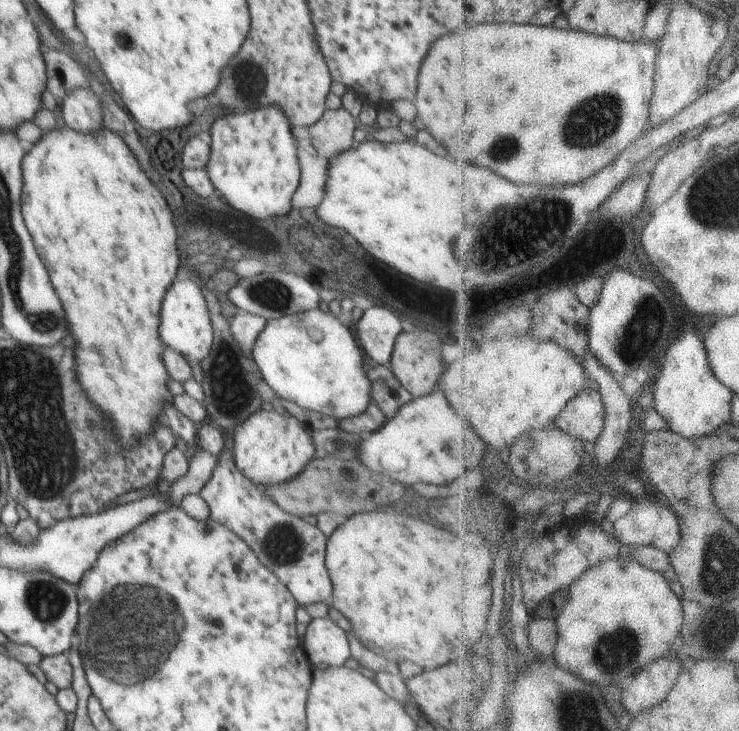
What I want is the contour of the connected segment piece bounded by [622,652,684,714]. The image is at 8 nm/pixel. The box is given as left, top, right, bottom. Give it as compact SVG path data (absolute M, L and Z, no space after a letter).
M675 652L658 659L640 671L631 683L623 688L624 704L632 714L652 710L654 706L668 700L670 692L678 684L684 666Z

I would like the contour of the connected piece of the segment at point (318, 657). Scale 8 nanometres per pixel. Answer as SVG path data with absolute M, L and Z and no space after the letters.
M329 616L312 619L305 634L304 648L308 652L313 669L316 669L318 664L342 667L350 658L347 632Z

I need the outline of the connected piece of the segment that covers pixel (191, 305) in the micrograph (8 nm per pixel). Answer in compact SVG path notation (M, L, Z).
M175 280L167 290L163 298L158 334L166 347L179 352L188 360L196 360L200 363L210 355L213 344L210 312L203 292L200 292L200 288L196 288L196 284L192 284L192 281L177 282Z

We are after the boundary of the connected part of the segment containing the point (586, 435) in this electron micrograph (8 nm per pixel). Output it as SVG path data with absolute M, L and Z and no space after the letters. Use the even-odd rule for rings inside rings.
M596 385L584 389L562 411L556 423L566 434L573 434L581 438L582 442L596 445L607 424L606 404L601 389Z

